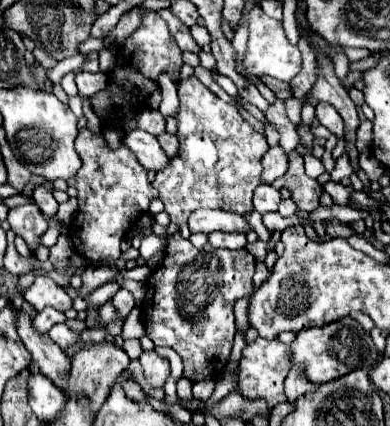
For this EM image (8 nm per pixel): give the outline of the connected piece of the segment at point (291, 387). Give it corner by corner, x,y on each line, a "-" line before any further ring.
293,367
293,369
289,371
289,375
287,375
287,379
285,379
285,395
287,395
287,401
289,401
289,403
295,403
299,397
303,397
303,395
307,395
307,393
311,393
311,391
315,391
315,389
317,389
317,385
315,385
315,383
309,383
309,381
301,375
299,367

